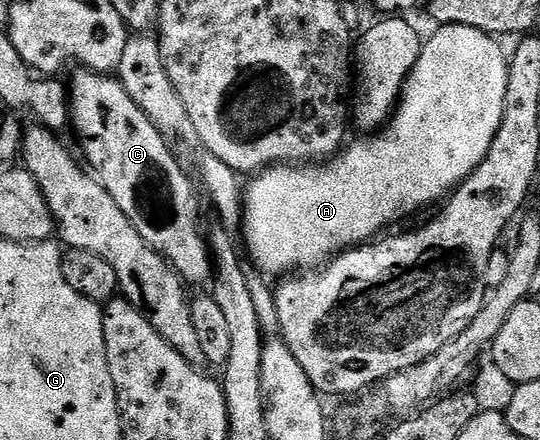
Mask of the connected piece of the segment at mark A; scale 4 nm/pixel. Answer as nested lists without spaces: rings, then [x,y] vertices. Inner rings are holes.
[[[461,26],[458,28],[437,28],[434,31],[434,34],[430,38],[428,36],[427,41],[422,45],[421,55],[418,56],[417,63],[414,64],[414,68],[401,90],[399,105],[384,129],[372,136],[362,137],[365,138],[362,142],[351,143],[352,141],[350,141],[344,149],[334,154],[324,164],[318,166],[313,164],[271,166],[248,179],[249,187],[246,185],[243,190],[243,237],[245,236],[245,242],[249,245],[250,255],[248,254],[248,257],[262,268],[266,275],[281,276],[286,272],[300,271],[302,268],[317,268],[326,260],[332,259],[344,251],[352,250],[376,239],[378,235],[385,232],[380,232],[380,230],[387,229],[392,222],[397,222],[400,218],[405,218],[408,214],[413,214],[416,210],[431,205],[432,202],[440,203],[446,195],[456,190],[461,181],[485,159],[487,148],[491,148],[491,140],[495,140],[495,132],[499,132],[499,124],[503,120],[503,100],[507,96],[507,76],[509,75],[507,54],[501,51],[501,46],[497,43],[500,41],[496,37],[487,35],[482,30]]]

